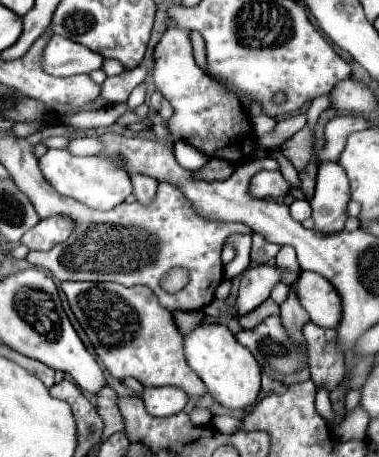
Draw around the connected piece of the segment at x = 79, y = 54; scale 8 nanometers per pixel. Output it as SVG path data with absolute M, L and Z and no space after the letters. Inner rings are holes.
M52 36L42 52L42 70L52 76L88 74L102 66L102 56L62 36Z

